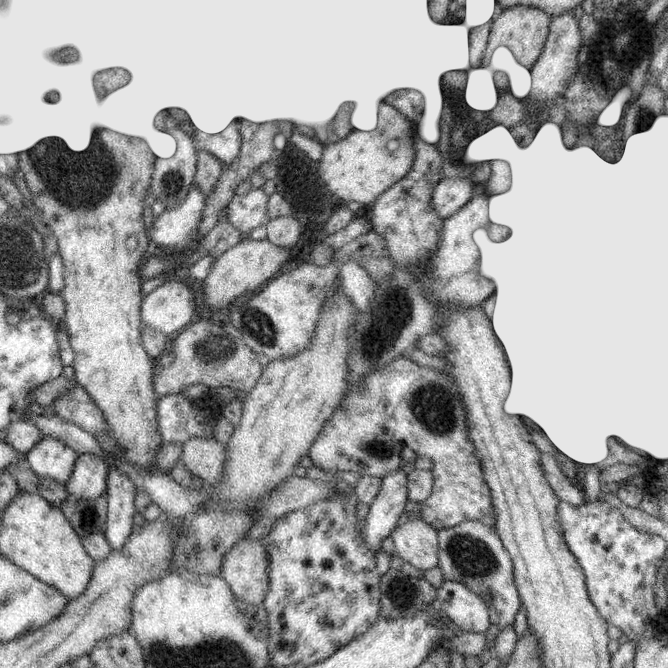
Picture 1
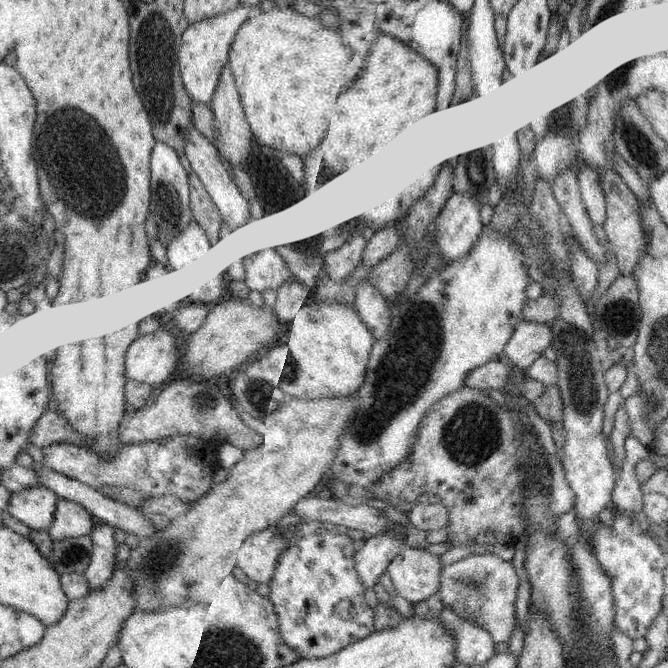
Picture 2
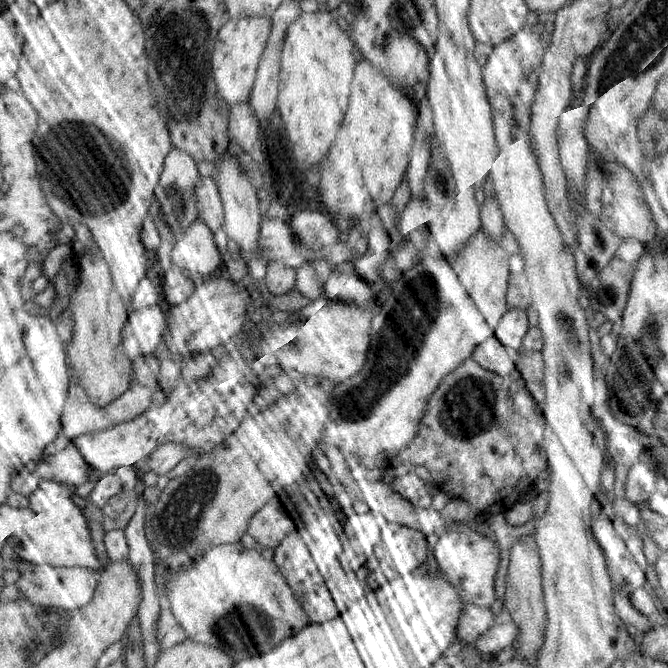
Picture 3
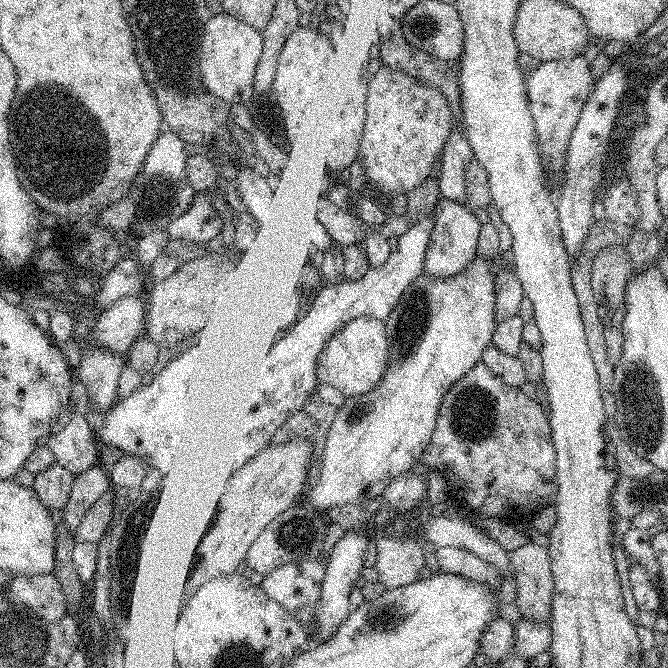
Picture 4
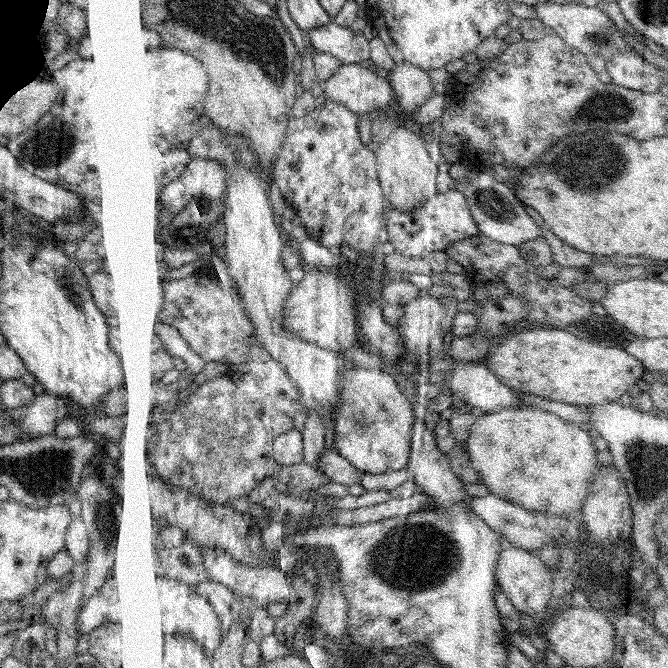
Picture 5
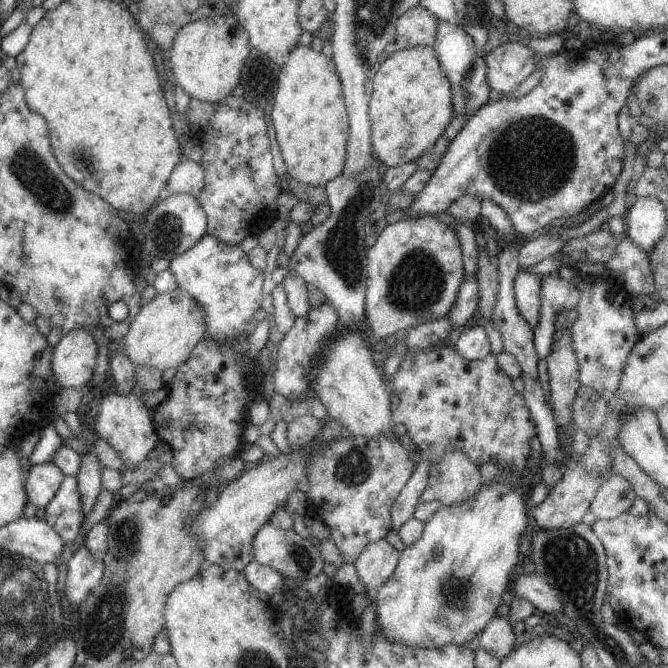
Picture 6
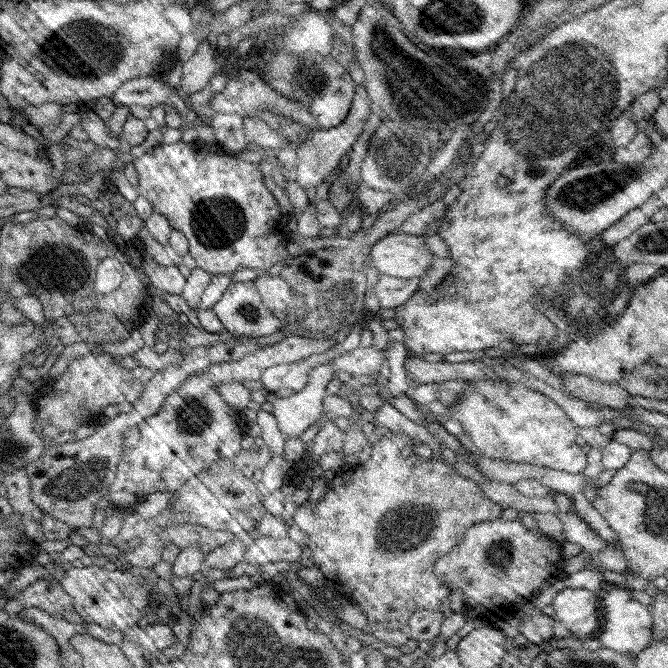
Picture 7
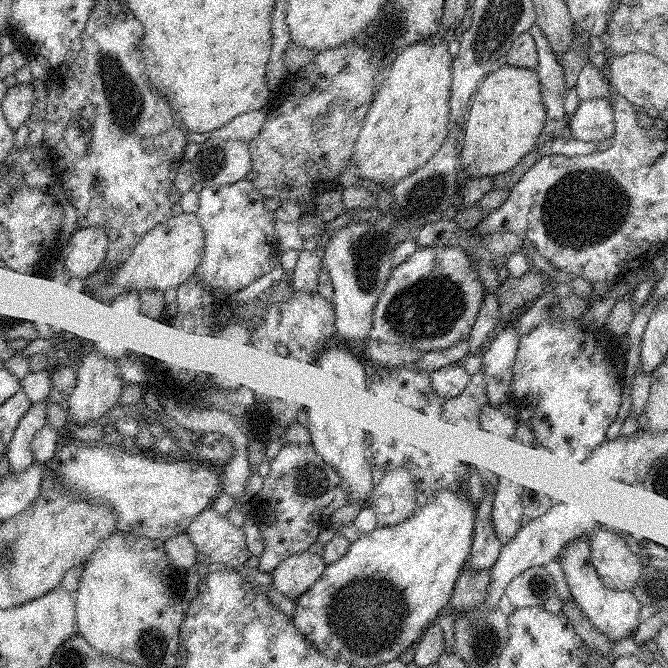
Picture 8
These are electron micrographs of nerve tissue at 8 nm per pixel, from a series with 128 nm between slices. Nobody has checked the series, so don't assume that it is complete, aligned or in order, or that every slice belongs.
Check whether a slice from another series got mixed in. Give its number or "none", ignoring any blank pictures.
7

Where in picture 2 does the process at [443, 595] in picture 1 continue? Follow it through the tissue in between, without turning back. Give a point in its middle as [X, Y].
[474, 647]

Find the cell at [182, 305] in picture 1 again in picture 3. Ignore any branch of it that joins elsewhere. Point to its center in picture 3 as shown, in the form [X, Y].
[143, 332]

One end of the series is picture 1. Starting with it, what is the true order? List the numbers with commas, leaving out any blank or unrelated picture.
1, 2, 3, 4, 5, 6, 8

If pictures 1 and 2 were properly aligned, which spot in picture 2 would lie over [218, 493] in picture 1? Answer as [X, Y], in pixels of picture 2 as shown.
[206, 534]

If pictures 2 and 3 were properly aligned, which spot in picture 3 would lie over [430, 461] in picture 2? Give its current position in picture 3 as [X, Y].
[425, 436]

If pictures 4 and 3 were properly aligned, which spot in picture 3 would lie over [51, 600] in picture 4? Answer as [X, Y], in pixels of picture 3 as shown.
[85, 583]

